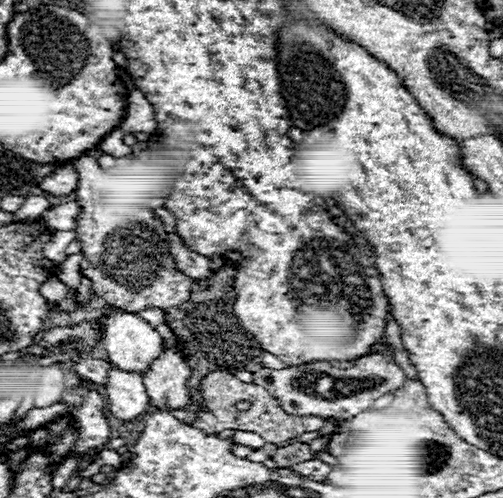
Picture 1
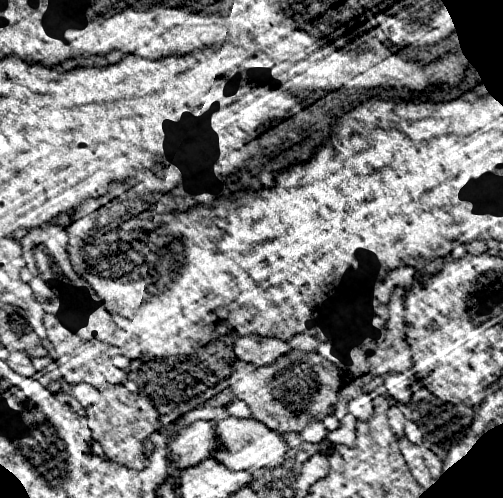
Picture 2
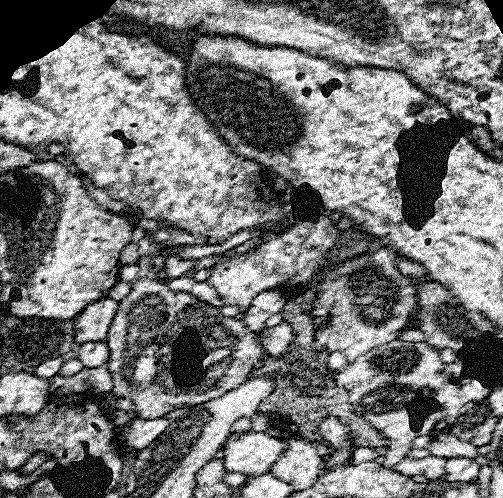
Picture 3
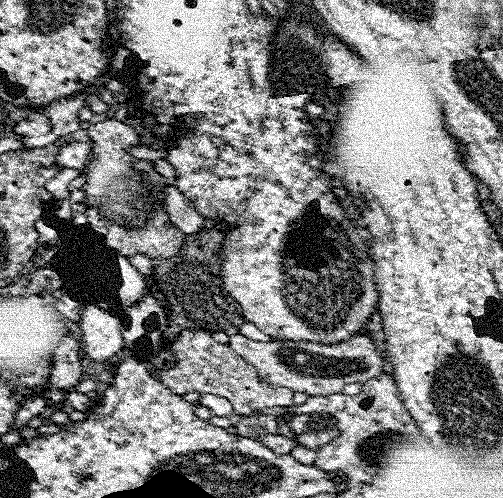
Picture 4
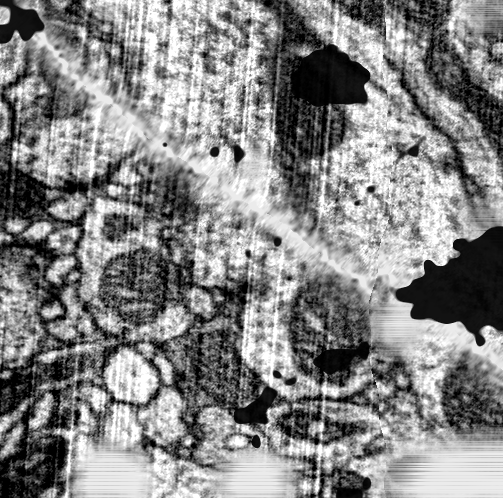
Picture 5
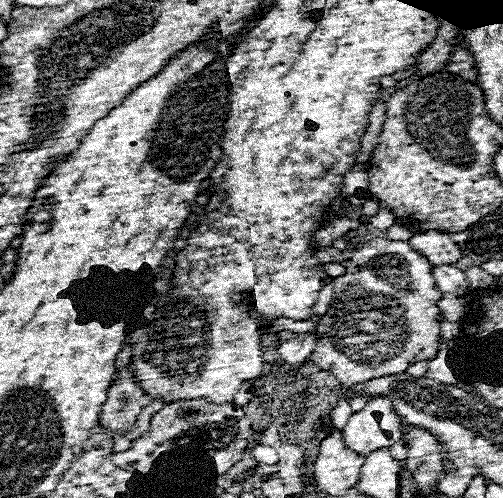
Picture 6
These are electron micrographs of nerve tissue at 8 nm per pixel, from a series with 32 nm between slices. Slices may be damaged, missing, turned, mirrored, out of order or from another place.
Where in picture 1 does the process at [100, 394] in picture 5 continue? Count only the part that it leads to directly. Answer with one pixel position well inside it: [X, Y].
[97, 371]

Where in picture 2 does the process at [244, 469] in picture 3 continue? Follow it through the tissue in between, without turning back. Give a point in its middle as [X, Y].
[242, 444]

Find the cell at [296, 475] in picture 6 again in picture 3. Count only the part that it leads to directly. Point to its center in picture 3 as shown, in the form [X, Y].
[333, 432]

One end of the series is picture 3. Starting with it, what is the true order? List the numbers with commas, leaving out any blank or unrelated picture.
3, 6, 5, 1, 4, 2

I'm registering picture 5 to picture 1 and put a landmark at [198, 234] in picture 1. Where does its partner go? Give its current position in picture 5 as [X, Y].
[201, 267]

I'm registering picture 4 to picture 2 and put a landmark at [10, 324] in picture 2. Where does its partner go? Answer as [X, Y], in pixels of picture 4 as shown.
[320, 430]

